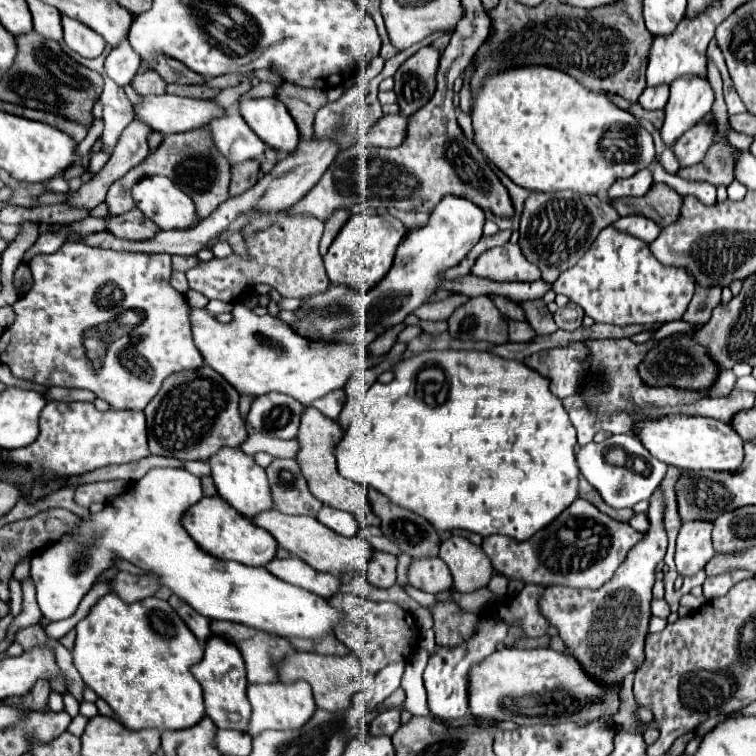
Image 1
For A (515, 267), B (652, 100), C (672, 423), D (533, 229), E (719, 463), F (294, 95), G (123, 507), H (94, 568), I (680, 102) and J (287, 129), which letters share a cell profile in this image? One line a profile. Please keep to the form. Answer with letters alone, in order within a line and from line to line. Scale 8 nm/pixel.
A
B
C E
D
F
G H
I
J

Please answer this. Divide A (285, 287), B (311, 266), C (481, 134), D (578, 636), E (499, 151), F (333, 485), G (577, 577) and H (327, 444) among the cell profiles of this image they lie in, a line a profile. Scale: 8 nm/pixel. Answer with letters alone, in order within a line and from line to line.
A B
C E
D
F H
G

